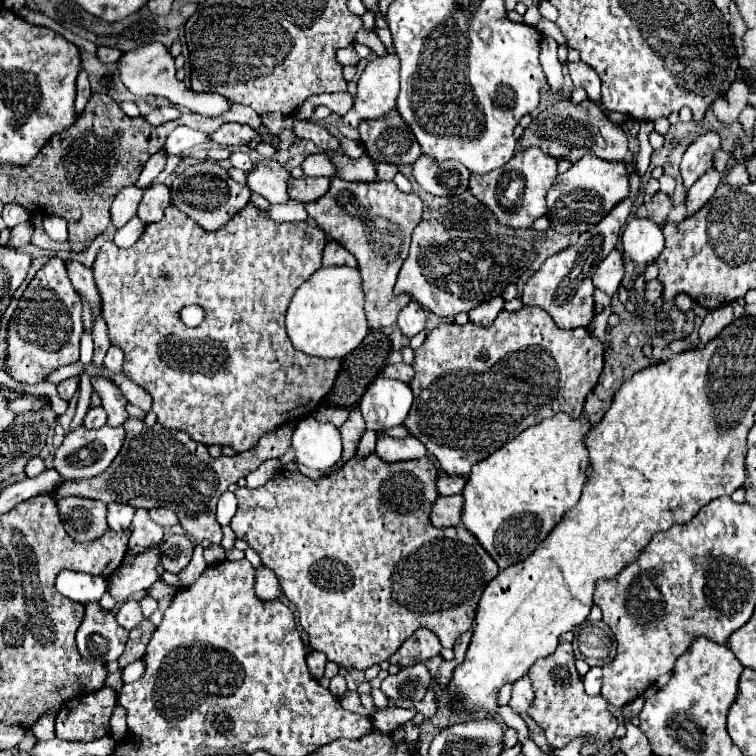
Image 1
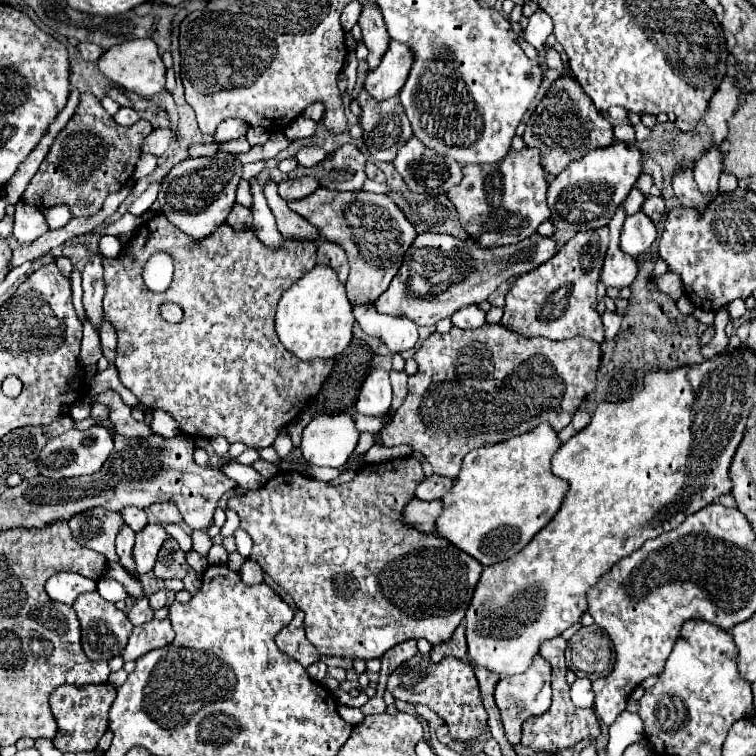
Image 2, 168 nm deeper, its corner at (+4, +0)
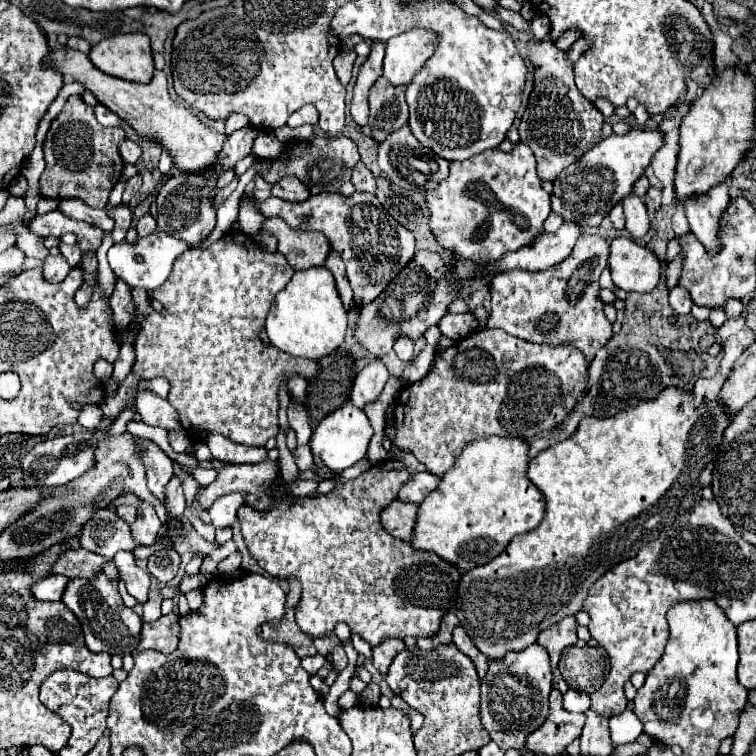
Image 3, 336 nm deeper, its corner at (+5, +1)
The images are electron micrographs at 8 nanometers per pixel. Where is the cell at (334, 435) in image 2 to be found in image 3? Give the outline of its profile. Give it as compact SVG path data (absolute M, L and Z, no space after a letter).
M348 403L348 405L342 405L340 409L336 409L334 413L330 413L328 417L324 417L318 423L318 427L312 433L310 447L312 447L312 453L318 455L328 469L342 473L344 469L352 467L354 463L358 463L360 459L366 457L368 443L370 443L372 435L374 435L374 431L372 431L368 417L364 415L364 411Z

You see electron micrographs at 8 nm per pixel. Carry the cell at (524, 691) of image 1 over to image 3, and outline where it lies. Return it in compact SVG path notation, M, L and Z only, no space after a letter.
M538 643L522 649L522 651L512 651L502 659L488 659L488 671L484 675L484 679L480 681L480 693L482 693L482 709L480 709L480 717L482 717L482 725L484 729L490 733L490 739L502 749L518 749L522 751L526 745L526 737L542 727L542 723L546 721L548 715L548 695L552 691L552 667L550 667L550 659L544 647L540 647Z

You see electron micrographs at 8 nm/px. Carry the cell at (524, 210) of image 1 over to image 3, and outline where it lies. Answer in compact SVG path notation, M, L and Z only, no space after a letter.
M518 143L518 145L514 145L514 149L510 151L510 153L504 153L504 151L500 151L500 149L490 149L490 151L482 151L478 157L470 157L470 159L466 159L466 161L454 161L454 163L450 163L450 175L444 179L444 181L440 181L438 183L438 187L436 189L432 189L432 191L426 191L426 207L428 207L428 211L430 211L430 231L432 231L432 235L434 235L434 239L436 239L436 243L442 247L442 249L448 249L454 257L458 257L458 259L468 259L468 261L472 261L476 267L480 267L480 271L476 271L476 277L488 277L490 273L494 273L494 271L490 271L488 267L492 265L492 263L496 263L504 253L508 253L508 251L516 251L516 249L520 249L520 247L526 247L526 245L532 245L534 243L534 239L536 239L536 235L542 235L544 233L544 221L546 221L546 217L550 215L550 195L542 189L542 181L538 179L538 175L536 175L536 161L534 161L534 155L532 155L532 149L528 147L528 145L524 145L524 143Z

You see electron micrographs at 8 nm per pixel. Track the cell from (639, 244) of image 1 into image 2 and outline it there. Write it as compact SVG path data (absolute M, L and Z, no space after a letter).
M643 212L627 216L621 230L621 250L633 258L641 256L651 248L657 238L657 228Z

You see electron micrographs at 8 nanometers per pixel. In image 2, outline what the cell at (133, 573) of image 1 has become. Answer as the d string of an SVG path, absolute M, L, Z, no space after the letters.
M149 524L135 536L133 546L133 562L135 562L135 576L141 578L143 574L153 570L155 558L163 542L167 540L167 532L161 524Z

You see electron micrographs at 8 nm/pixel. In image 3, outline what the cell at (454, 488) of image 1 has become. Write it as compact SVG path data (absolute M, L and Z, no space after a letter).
M424 471L424 473L414 473L410 475L410 479L400 487L398 499L404 503L420 503L422 497L426 497L426 493L434 491L434 487L438 485L438 477Z

